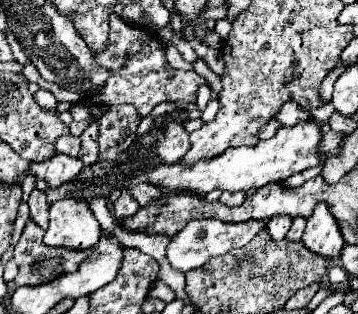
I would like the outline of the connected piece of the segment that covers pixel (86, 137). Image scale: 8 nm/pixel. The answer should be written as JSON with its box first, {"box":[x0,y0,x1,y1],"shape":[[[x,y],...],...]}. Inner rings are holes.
{"box":[80,122,100,166],"shape":[[[92,122],[92,124],[84,130],[84,134],[80,136],[80,138],[82,138],[82,154],[80,154],[80,160],[82,160],[86,166],[98,162],[98,134],[100,134],[98,122]]]}

